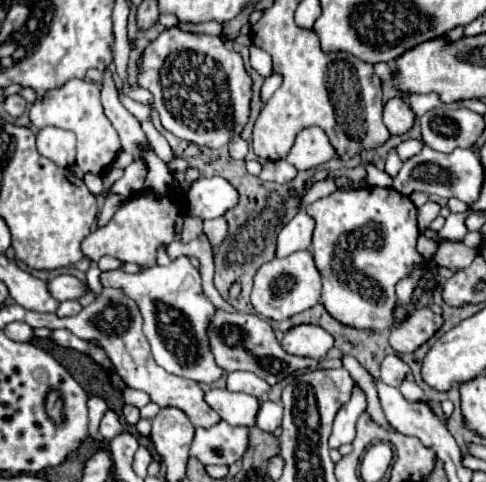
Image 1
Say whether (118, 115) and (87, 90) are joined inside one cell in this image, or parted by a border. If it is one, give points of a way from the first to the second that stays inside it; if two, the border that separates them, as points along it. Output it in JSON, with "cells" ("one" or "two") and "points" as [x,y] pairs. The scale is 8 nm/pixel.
{"cells":"two","points":[[100,84],[100,100],[107,119],[111,121],[115,131],[118,133],[122,150]]}

